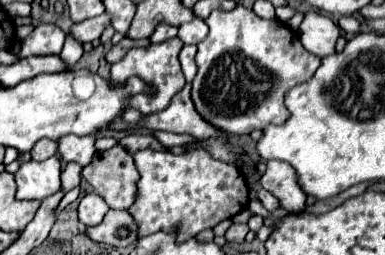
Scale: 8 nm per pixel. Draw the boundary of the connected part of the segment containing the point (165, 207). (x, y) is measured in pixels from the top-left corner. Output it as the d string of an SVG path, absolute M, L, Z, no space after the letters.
M192 149L184 155L170 151L136 151L134 163L140 171L138 199L128 211L138 223L138 235L150 235L152 231L178 229L178 239L188 239L204 229L212 229L224 219L232 219L248 203L248 185L240 169L234 165L212 159L202 149Z

